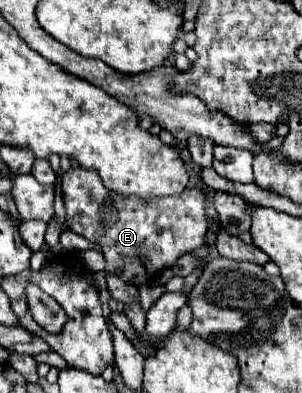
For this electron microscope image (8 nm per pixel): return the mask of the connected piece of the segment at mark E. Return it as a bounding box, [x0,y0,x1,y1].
[60,166,208,286]

